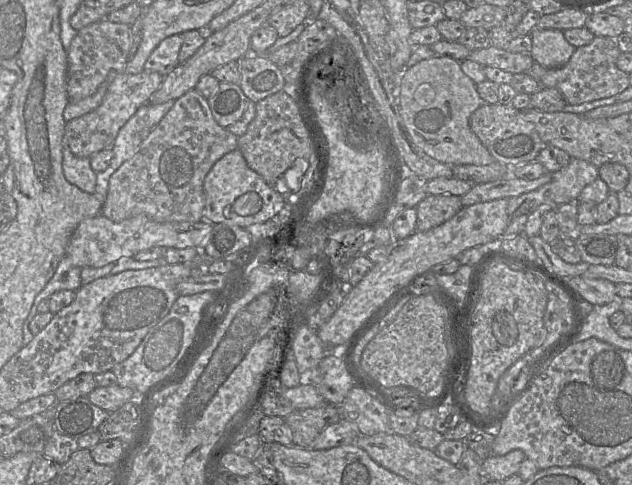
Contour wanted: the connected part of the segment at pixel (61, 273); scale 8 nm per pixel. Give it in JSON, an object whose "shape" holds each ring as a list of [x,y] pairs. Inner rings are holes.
{"shape":[[[64,256],[59,262],[54,275],[45,285],[40,293],[35,297],[31,310],[23,323],[23,343],[31,342],[34,335],[29,329],[30,321],[38,314],[37,306],[43,299],[48,299],[54,292],[59,290],[76,291],[82,286],[81,274],[82,268],[74,266],[68,256]]]}

